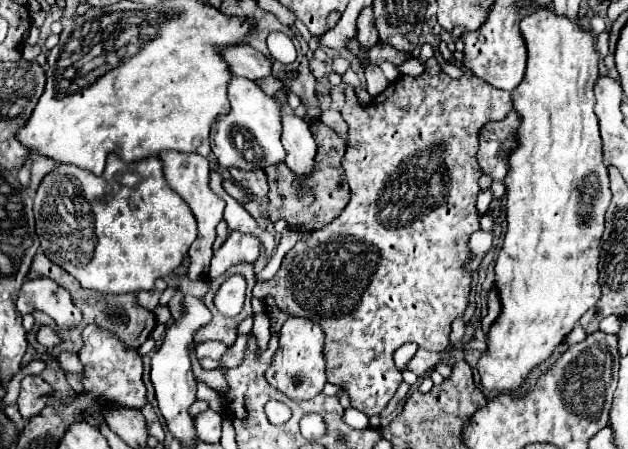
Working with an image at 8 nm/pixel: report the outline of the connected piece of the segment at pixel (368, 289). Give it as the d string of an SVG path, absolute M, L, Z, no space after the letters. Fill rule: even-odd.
M435 57L429 59L427 63L427 73L423 77L397 77L381 95L375 97L375 101L371 101L369 105L361 107L355 99L353 87L347 85L345 95L345 107L341 109L343 119L349 125L349 145L343 157L343 169L345 169L345 177L347 183L351 187L351 201L347 203L345 211L329 225L325 225L323 229L311 231L309 235L305 235L283 259L281 269L277 271L277 275L273 279L267 281L257 281L257 285L253 287L253 297L257 299L265 299L265 297L273 297L277 307L293 317L307 317L313 319L315 323L321 325L321 329L325 331L325 361L327 361L327 381L333 385L339 385L351 399L351 407L359 409L361 413L365 413L367 417L373 415L381 415L381 411L387 407L389 399L395 395L397 387L401 385L403 377L401 371L397 371L395 363L393 363L393 353L397 347L401 347L407 341L413 341L417 345L421 345L423 349L429 351L445 351L449 345L449 333L451 333L451 323L465 313L467 305L469 305L469 291L471 291L471 273L465 269L465 265L473 259L473 253L469 251L469 237L479 231L479 213L477 213L477 195L479 195L479 179L483 175L479 163L477 163L477 135L481 131L481 127L487 121L499 121L505 119L505 115L511 111L513 103L511 103L511 93L509 91L501 91L495 87L489 87L483 79L475 77L475 75L463 75L461 79L453 79L449 75L445 75L441 71L441 65L435 61Z

